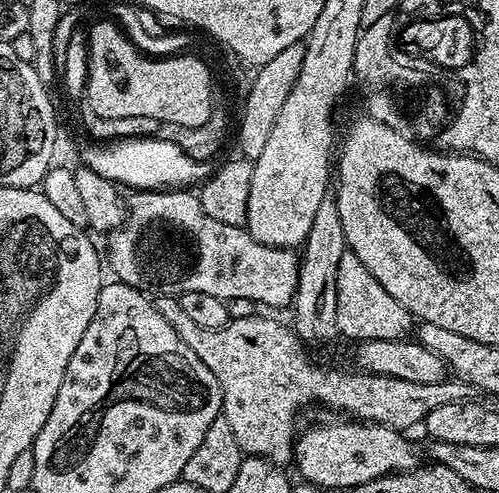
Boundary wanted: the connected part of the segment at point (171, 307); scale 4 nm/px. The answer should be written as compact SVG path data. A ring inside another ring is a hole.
M156 296L154 303L158 314L162 314L162 318L166 318L166 322L170 322L170 326L174 326L174 330L178 334L178 338L182 338L182 342L186 342L186 346L190 346L190 350L194 350L194 354L198 354L198 358L202 358L202 362L206 362L206 366L210 370L210 374L214 374L214 378L218 378L218 386L222 390L222 415L226 418L226 422L230 422L230 430L234 430L234 438L238 440L238 446L241 453L245 457L256 456L260 460L268 460L271 464L277 466L291 465L294 460L294 445L298 439L298 427L296 428L296 411L303 404L325 404L328 408L341 408L341 413L347 414L349 417L355 418L361 422L371 422L373 424L387 424L388 427L397 430L405 430L404 428L412 428L423 425L424 419L430 414L430 410L438 410L438 406L446 406L446 402L458 402L459 400L469 399L473 395L474 389L470 384L464 384L455 378L446 378L437 384L430 382L406 382L402 378L390 378L389 376L378 376L373 372L361 372L359 370L351 370L347 372L344 368L323 368L320 364L308 360L304 354L305 345L296 335L291 327L286 323L279 324L276 320L271 320L268 316L257 314L250 318L238 318L237 320L229 319L226 326L222 326L218 330L202 330L202 326L194 326L194 321L189 318L180 305L179 299L174 296Z

